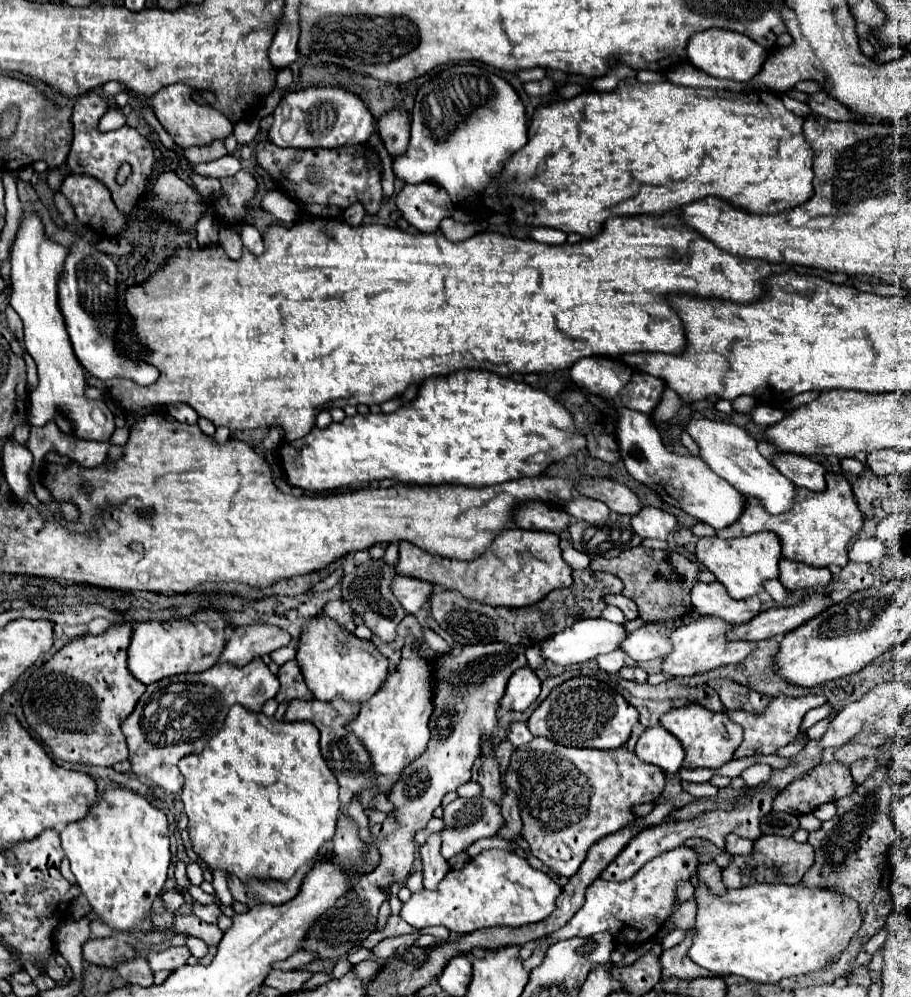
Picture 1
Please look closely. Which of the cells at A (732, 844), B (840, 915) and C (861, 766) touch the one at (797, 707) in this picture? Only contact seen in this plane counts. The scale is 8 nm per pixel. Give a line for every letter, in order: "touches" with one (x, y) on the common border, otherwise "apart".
A: apart
B: apart
C: apart

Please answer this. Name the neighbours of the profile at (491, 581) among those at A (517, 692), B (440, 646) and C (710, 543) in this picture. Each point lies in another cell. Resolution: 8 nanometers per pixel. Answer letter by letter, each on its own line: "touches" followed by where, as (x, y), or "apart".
A: apart
B: apart
C: apart

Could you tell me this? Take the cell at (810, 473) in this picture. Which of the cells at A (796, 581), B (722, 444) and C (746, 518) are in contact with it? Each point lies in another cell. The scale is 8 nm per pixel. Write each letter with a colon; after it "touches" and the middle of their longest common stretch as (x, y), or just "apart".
A: apart
B: touches (782, 474)
C: touches (812, 490)

